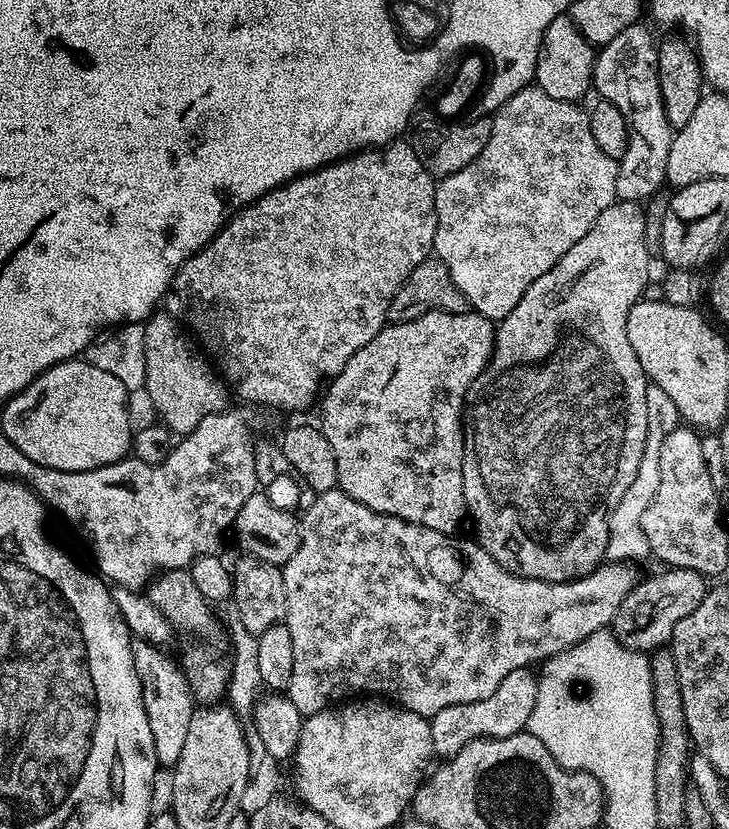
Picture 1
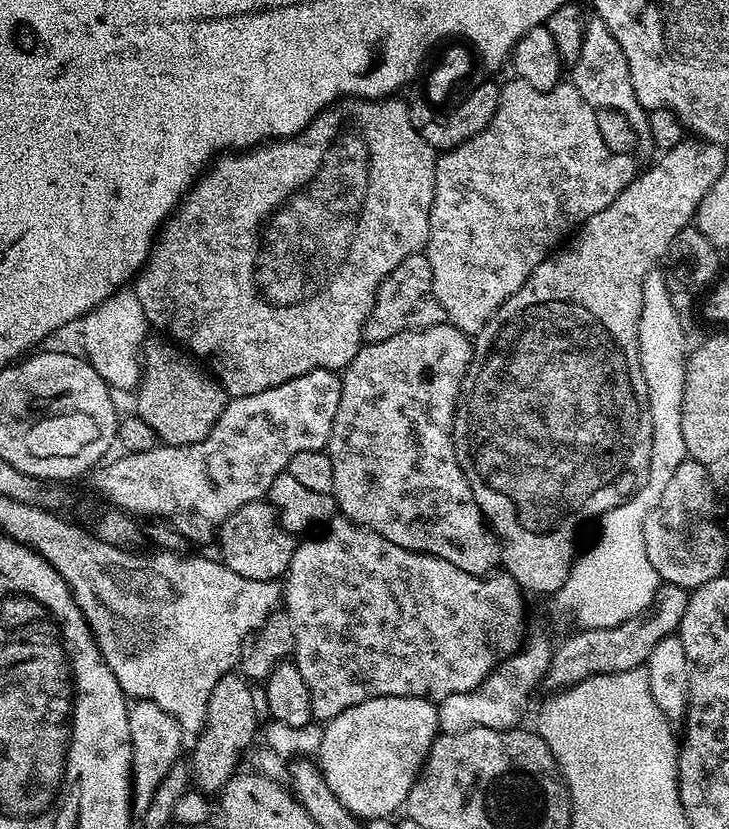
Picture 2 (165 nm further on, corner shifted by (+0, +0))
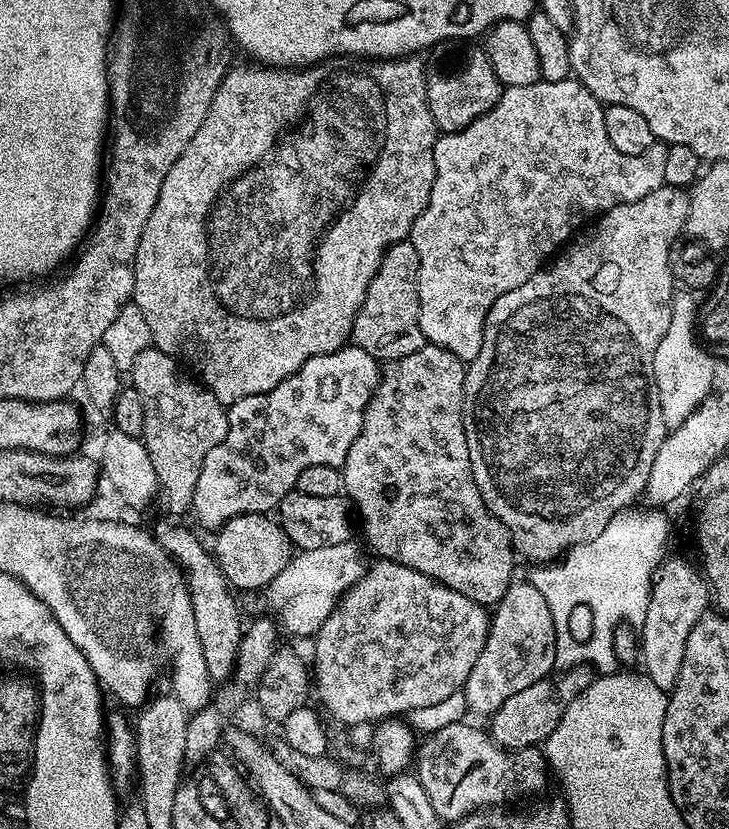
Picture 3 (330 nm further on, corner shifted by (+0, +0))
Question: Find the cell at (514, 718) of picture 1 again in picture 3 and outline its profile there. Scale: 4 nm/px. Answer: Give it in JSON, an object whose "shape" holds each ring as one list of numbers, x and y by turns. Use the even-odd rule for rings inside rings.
{"shape":[[513,582,508,585,506,594,495,604,488,622,488,637,482,654,478,654,478,662,474,662,474,670,470,670,470,678,466,678,463,686,464,701,468,704,471,715,491,717,492,713,506,702,506,698,518,694,518,690,526,690,526,686,534,686,542,678,551,676,556,668,556,635,554,634,554,618,550,618,550,606,546,606,546,598,538,594,531,582]]}

